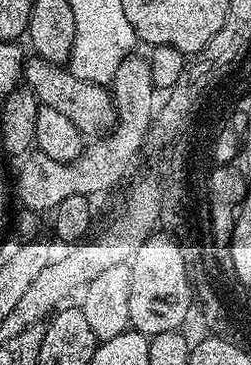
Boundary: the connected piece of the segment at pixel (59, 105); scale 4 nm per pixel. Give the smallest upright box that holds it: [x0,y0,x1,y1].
[22,56,115,136]

